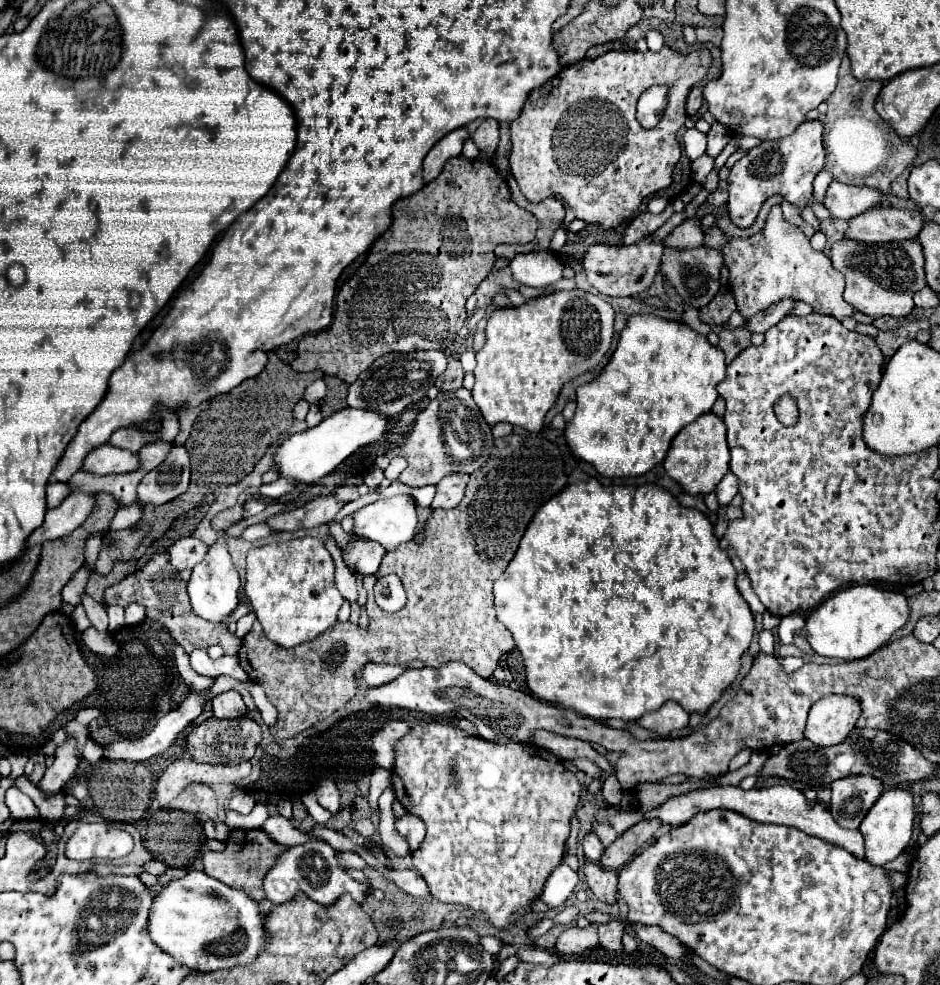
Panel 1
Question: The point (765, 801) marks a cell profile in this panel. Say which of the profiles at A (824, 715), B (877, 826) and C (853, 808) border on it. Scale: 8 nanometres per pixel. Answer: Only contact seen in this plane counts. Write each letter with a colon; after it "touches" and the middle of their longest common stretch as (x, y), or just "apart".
A: apart
B: touches (863, 842)
C: touches (838, 823)

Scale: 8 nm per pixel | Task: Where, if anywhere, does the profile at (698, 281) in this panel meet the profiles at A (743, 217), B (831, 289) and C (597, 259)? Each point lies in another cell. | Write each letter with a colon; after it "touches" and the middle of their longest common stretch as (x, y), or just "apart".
A: apart
B: touches (722, 256)
C: touches (661, 260)

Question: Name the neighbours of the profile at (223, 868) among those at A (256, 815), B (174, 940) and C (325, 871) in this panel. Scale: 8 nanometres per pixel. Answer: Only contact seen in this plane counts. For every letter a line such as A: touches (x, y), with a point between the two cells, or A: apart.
A: touches (245, 829)
B: touches (230, 886)
C: touches (268, 871)

